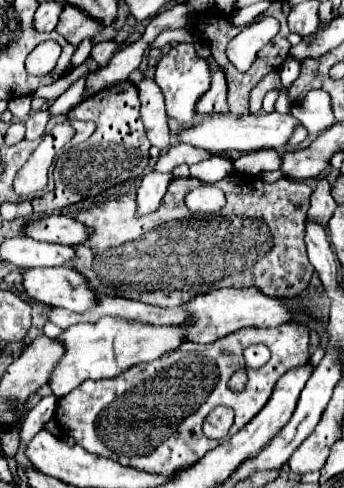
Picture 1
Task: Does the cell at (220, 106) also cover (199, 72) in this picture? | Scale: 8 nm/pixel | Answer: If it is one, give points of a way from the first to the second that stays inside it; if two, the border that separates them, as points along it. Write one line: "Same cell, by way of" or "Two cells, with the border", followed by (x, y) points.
Two cells, with the border (199, 116), (196, 111), (196, 105), (200, 97), (207, 93), (211, 87), (212, 64)

